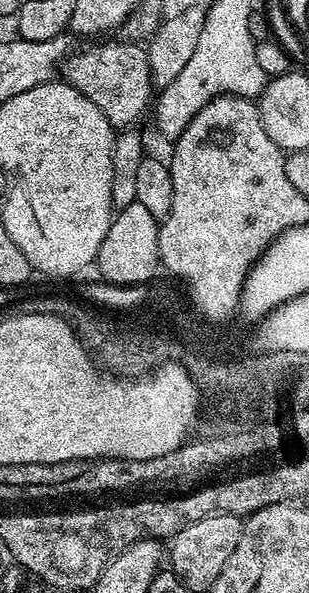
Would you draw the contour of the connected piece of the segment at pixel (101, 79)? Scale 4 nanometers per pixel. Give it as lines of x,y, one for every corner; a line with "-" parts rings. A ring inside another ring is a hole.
128,40
121,42
105,42
102,46
89,46
86,50
78,49
70,53
63,62
63,78
69,85
74,86
107,120
114,128
133,128
138,125
137,121
145,114
145,109
150,109
155,98
153,77
149,71
149,51
144,45

